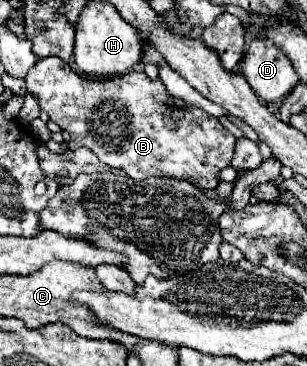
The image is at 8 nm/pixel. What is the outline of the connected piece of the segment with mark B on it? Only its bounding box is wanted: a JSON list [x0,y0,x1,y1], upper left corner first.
[26,57,236,189]

